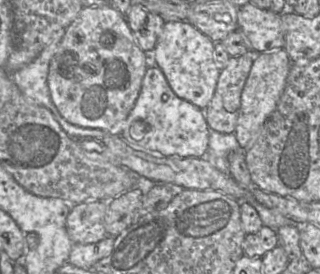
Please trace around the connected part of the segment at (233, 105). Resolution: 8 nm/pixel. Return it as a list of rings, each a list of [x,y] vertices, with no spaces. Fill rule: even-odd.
[[[249,51],[241,56],[230,57],[226,67],[220,71],[214,95],[204,109],[209,129],[223,134],[234,133],[241,93],[256,54]]]

